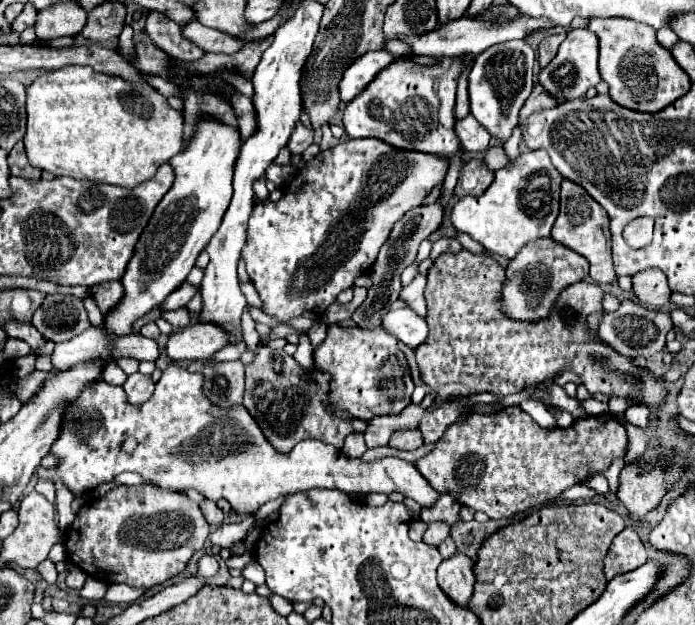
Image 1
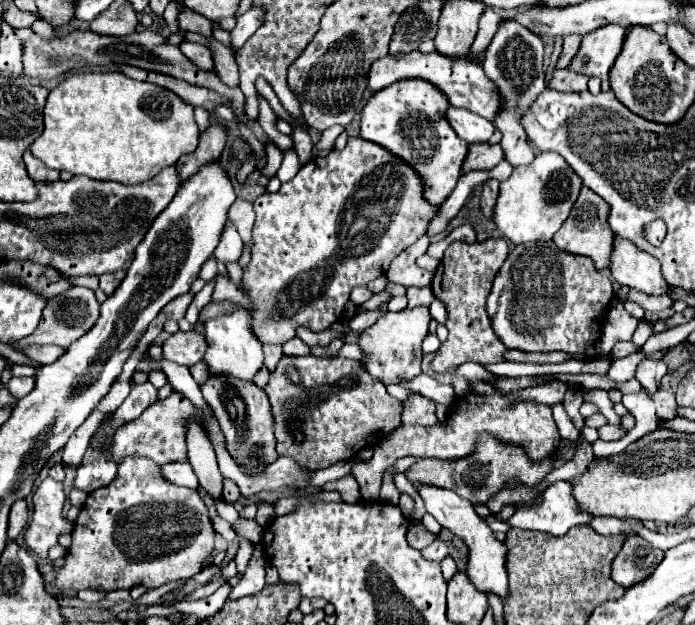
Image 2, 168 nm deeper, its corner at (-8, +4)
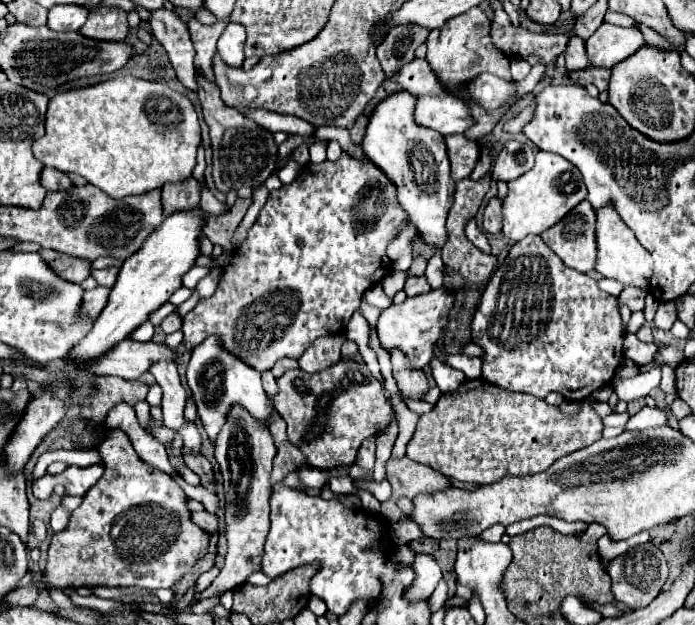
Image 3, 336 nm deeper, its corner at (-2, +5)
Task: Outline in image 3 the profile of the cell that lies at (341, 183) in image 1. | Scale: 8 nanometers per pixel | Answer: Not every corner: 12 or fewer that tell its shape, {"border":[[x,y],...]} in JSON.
{"border":[[369,159],[271,191],[183,319],[257,371],[343,333],[409,223]]}

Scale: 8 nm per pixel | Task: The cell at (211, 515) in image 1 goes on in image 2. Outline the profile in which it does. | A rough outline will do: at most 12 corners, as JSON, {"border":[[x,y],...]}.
{"border":[[187,420],[187,460],[199,484],[221,496],[213,446],[197,422]]}

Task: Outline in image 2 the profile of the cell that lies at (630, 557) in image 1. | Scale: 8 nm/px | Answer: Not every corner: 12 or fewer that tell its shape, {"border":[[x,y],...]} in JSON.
{"border":[[629,536],[611,564],[623,588],[653,574],[663,550]]}

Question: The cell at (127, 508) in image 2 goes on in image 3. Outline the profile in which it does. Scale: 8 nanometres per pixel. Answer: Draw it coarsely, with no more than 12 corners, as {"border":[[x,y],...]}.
{"border":[[121,429],[39,587],[175,585],[207,555],[175,479]]}

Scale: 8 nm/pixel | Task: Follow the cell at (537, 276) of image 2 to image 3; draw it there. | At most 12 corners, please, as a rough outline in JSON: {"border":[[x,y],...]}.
{"border":[[539,235],[471,339],[485,381],[583,401],[623,359],[617,299]]}

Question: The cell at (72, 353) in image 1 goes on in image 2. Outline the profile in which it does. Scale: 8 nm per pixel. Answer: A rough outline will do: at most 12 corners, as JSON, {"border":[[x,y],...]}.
{"border":[[59,346],[21,348],[25,356],[39,364],[55,362],[65,350]]}

